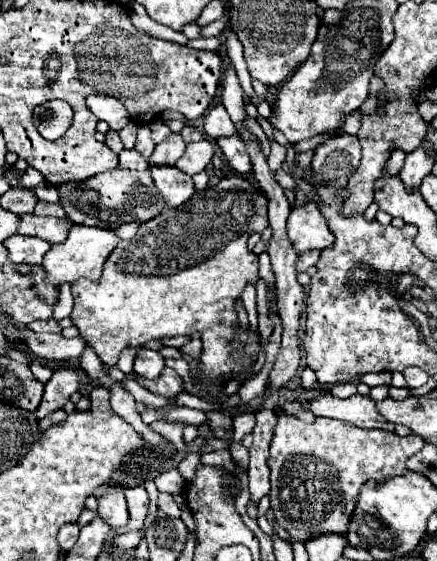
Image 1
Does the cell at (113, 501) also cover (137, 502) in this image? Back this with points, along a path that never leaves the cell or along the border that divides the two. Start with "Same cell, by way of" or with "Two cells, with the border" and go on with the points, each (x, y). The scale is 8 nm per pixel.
Two cells, with the border (114, 530), (126, 526), (129, 520), (129, 510), (125, 496), (125, 489)

